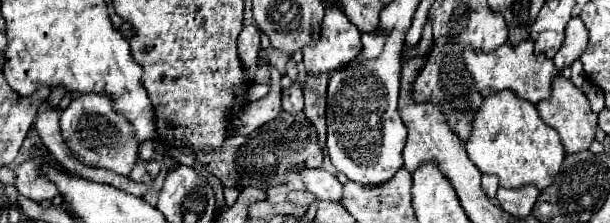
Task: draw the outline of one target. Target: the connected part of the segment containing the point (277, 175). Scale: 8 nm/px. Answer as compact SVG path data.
M279 113L273 121L261 125L249 135L235 135L225 141L221 151L209 151L201 153L197 151L197 159L201 163L207 163L207 171L211 171L223 187L257 187L257 189L271 189L279 187L287 181L287 175L297 171L295 167L319 167L323 161L323 149L317 145L317 131L307 121L303 113L291 115L291 113Z

